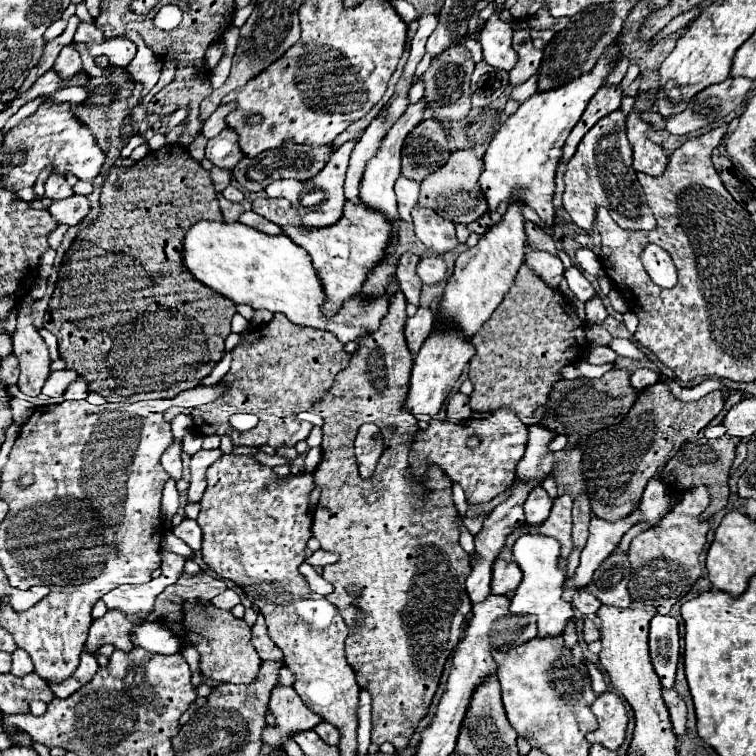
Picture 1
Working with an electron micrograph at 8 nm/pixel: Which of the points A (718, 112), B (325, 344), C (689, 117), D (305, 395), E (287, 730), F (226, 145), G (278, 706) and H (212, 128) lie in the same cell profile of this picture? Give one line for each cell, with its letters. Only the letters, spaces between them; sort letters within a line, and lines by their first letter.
A C
B D
E G
F
H

